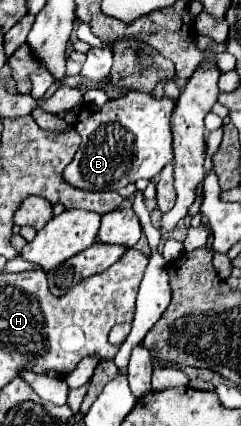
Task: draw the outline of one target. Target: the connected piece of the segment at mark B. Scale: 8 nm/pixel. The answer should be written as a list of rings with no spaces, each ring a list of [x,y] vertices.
[[[129,92],[119,100],[109,100],[103,106],[83,106],[77,116],[77,132],[81,134],[81,146],[73,162],[65,168],[63,178],[81,190],[119,190],[139,178],[153,180],[165,164],[173,162],[171,146],[171,110],[175,102],[171,98],[153,100],[145,92]]]

